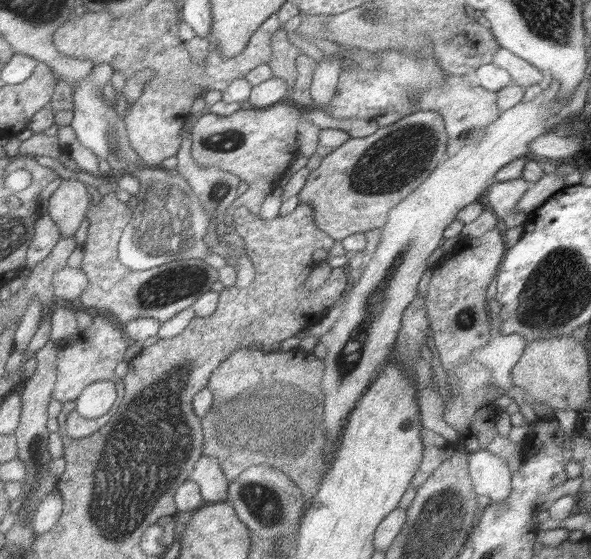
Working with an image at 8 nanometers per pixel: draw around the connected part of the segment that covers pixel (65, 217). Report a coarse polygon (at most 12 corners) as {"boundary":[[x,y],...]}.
{"boundary":[[63,179],[47,201],[61,239],[73,237],[91,209],[85,183]]}

